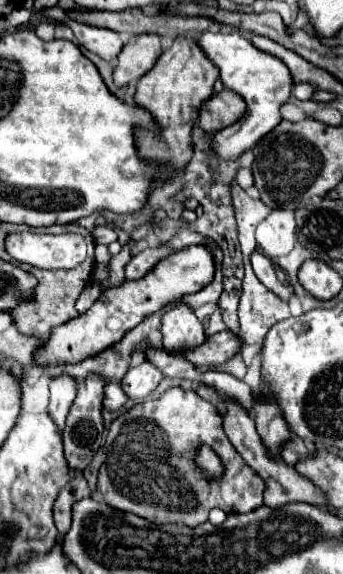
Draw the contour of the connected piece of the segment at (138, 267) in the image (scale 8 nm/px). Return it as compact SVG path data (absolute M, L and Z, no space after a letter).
M147 248L147 250L143 250L143 252L139 252L139 254L135 254L131 260L129 260L129 264L125 266L125 278L127 280L137 280L137 278L141 278L145 272L149 272L161 258L165 258L167 254L171 254L171 250L167 250L167 248Z

